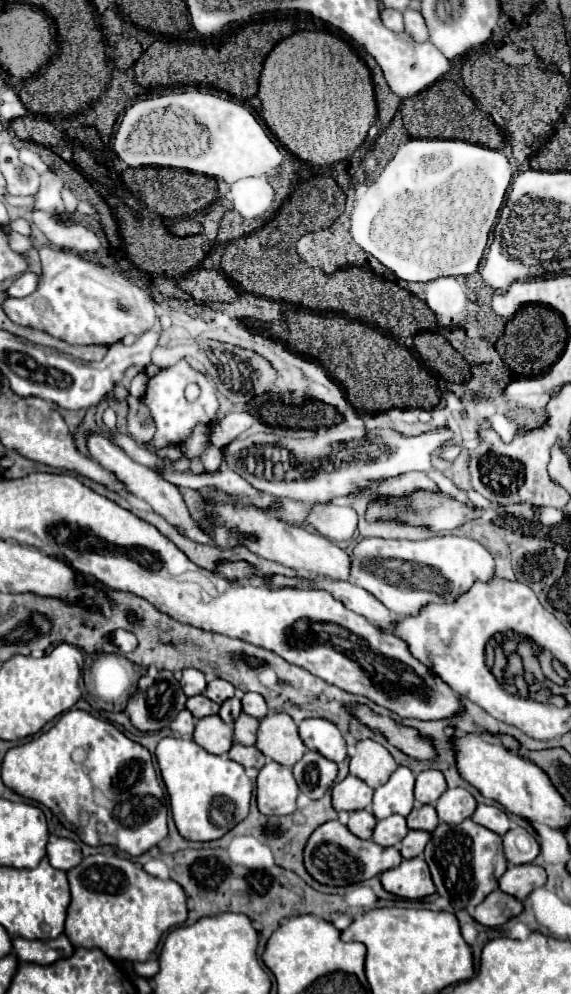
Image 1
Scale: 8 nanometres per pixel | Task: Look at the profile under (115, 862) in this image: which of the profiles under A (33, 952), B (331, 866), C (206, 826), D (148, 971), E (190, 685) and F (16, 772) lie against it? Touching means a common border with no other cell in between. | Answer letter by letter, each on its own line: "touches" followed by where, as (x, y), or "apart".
A: touches (69, 939)
B: apart
C: apart
D: touches (145, 960)
E: apart
F: touches (123, 853)

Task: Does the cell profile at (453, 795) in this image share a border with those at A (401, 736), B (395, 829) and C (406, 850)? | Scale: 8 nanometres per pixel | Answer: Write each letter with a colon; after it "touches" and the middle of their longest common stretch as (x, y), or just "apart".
A: apart
B: apart
C: apart

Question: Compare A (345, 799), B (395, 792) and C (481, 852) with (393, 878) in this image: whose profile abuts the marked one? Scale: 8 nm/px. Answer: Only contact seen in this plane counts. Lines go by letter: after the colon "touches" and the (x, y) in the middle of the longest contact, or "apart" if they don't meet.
A: apart
B: apart
C: touches (430, 874)

